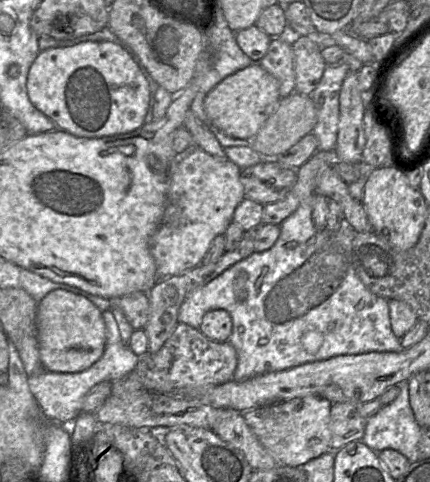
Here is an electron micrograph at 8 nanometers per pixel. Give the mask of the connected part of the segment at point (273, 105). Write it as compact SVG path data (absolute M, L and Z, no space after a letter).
M259 63L223 79L205 97L204 109L212 123L231 137L251 140L277 108L281 96L278 81Z

